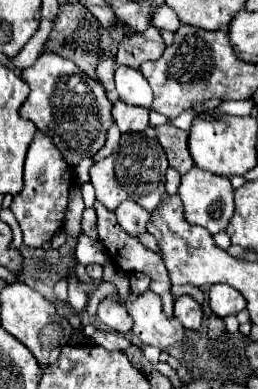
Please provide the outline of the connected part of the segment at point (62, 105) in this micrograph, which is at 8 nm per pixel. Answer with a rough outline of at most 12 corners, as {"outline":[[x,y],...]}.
{"outline":[[43,52],[21,72],[19,114],[69,166],[95,156],[113,124],[103,86]]}

